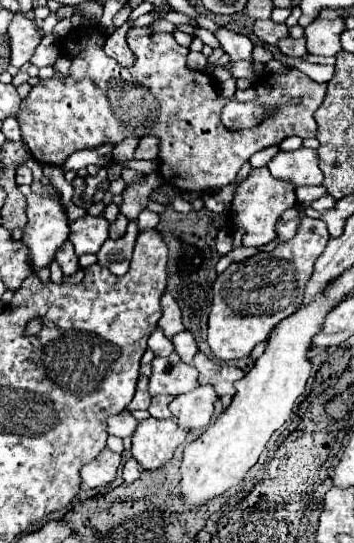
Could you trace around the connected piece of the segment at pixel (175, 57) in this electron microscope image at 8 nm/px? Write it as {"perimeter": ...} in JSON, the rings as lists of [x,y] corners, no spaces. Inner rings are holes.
{"perimeter":[[[151,25],[129,29],[127,41],[129,41],[131,51],[137,55],[137,61],[131,69],[123,69],[121,65],[117,65],[115,59],[111,59],[103,53],[105,35],[99,29],[89,31],[89,35],[85,33],[85,29],[71,29],[71,33],[67,37],[59,39],[61,51],[65,47],[67,57],[71,59],[69,73],[63,75],[57,71],[55,77],[33,85],[29,95],[25,99],[21,99],[21,107],[17,111],[19,125],[21,125],[21,137],[39,163],[61,166],[71,153],[81,151],[85,147],[93,149],[93,147],[99,147],[109,141],[119,143],[131,135],[139,135],[139,137],[157,135],[157,137],[161,137],[159,171],[161,171],[161,177],[165,179],[165,183],[169,183],[181,191],[207,191],[207,189],[219,189],[219,187],[233,183],[241,165],[247,163],[255,151],[279,145],[283,139],[287,139],[291,135],[297,135],[301,139],[315,137],[317,129],[315,129],[313,113],[319,109],[319,105],[325,99],[327,83],[315,83],[295,67],[291,67],[283,73],[265,75],[263,77],[265,81],[259,79],[249,89],[237,91],[233,95],[233,101],[269,103],[269,105],[277,105],[279,109],[269,119],[265,119],[261,125],[257,125],[253,129],[229,131],[219,119],[221,109],[229,103],[229,99],[219,95],[219,91],[215,89],[215,83],[213,83],[213,77],[209,77],[207,73],[201,73],[201,71],[187,69],[187,65],[185,65],[185,59],[189,53],[187,47],[177,45],[177,41],[173,39],[171,33],[153,31]],[[293,97],[301,97],[303,103],[293,105],[291,103]]]}

